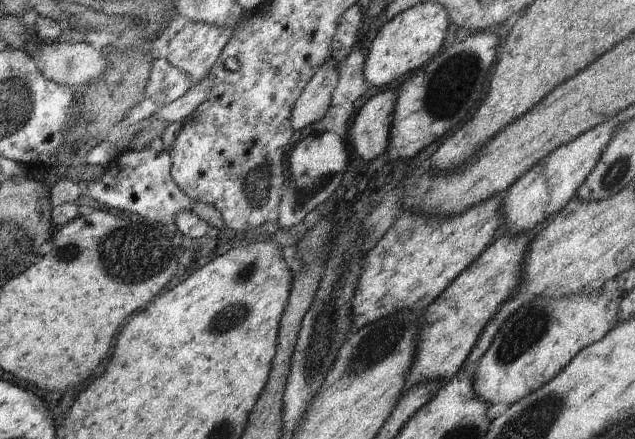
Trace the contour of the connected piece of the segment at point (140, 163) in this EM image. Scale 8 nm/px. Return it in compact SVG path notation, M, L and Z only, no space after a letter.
M149 148L143 151L124 150L110 160L99 180L89 180L89 196L104 208L133 212L147 218L147 222L165 222L172 226L175 214L181 210L191 211L193 204L173 181L170 169L171 160L167 151L156 152Z

